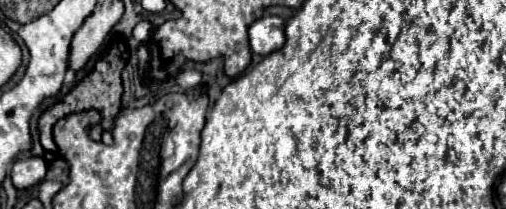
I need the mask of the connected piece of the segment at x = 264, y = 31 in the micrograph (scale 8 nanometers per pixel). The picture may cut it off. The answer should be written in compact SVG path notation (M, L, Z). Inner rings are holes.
M264 16L256 20L250 28L250 46L254 54L268 56L276 50L280 50L286 42L284 36L284 20L280 16Z

